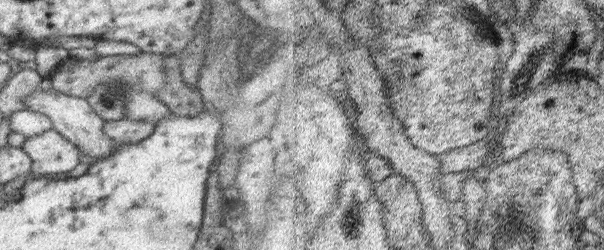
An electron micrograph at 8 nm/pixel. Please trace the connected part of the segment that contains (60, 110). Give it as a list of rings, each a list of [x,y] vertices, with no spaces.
[[[38,87],[23,99],[23,104],[26,105],[26,110],[37,111],[49,117],[53,128],[58,133],[71,141],[80,153],[89,154],[95,160],[109,154],[116,146],[114,141],[104,133],[103,127],[106,121],[92,109],[87,98],[74,97],[53,87],[49,89]]]

